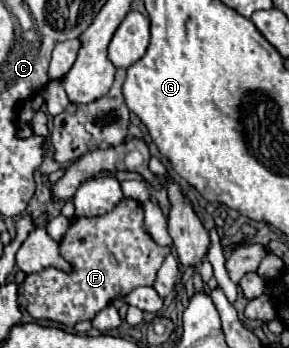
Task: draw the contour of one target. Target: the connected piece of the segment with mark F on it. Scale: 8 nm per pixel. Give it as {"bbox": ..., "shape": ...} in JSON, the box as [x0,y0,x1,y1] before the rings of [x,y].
{"bbox":[24,199,170,327],"shape":[[[122,199],[110,213],[102,217],[76,217],[60,241],[60,255],[72,263],[74,273],[64,273],[54,267],[46,267],[38,273],[32,273],[24,281],[24,297],[28,301],[26,311],[32,319],[48,319],[62,323],[66,327],[74,327],[78,321],[94,319],[98,311],[102,311],[110,301],[128,295],[132,289],[140,285],[154,285],[156,273],[170,253],[170,247],[160,247],[144,229],[144,211],[142,205],[134,199]]]}

